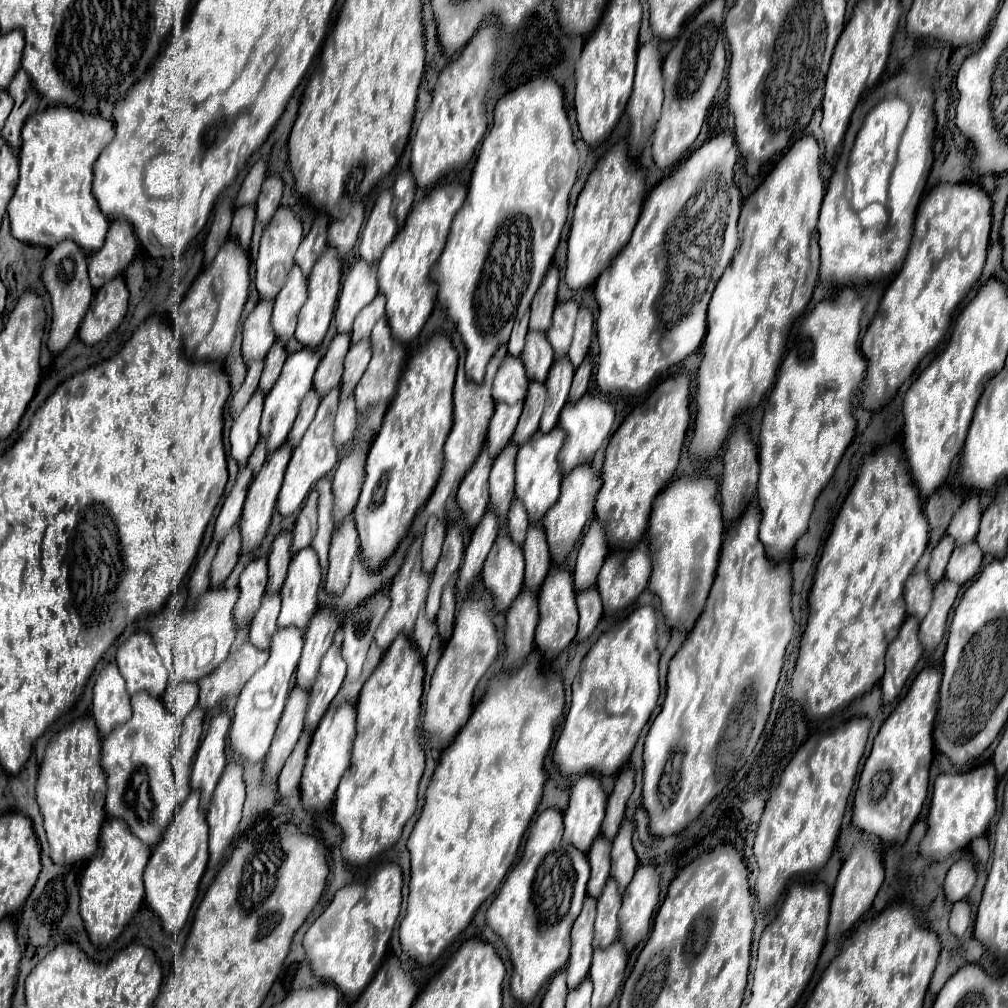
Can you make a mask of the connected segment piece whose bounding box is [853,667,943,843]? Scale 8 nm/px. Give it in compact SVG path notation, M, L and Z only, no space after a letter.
M925 667L911 683L909 693L887 717L879 735L875 737L873 751L865 761L855 801L853 801L853 827L879 835L889 843L905 843L921 807L927 799L929 767L933 759L933 719L937 713L941 667Z

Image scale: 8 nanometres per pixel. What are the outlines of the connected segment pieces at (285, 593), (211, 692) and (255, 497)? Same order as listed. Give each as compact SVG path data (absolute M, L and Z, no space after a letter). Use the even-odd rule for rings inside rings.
M313 547L301 549L289 565L285 585L281 589L281 615L279 627L307 629L317 611L317 589L321 583L321 567Z
M251 643L241 645L231 653L215 671L199 681L199 701L197 707L203 711L213 709L227 697L239 695L251 675L265 665L269 653L253 647Z
M281 445L277 451L267 455L267 461L263 465L263 469L259 471L259 475L255 477L255 481L249 485L249 493L245 499L245 507L243 507L243 515L239 521L239 529L241 529L241 537L243 537L243 545L241 545L241 553L251 553L253 549L257 549L263 541L263 537L267 535L267 529L271 525L271 517L275 511L275 503L277 503L277 495L283 483L283 475L287 469L287 463L291 459L291 447L289 445Z

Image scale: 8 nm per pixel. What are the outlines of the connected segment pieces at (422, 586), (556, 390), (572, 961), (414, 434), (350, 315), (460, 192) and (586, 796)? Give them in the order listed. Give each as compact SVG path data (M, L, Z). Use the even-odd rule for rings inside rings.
M417 537L417 539L413 541L413 545L409 547L407 557L405 557L405 563L403 563L403 567L399 569L399 573L395 575L395 579L393 579L393 583L391 583L391 587L389 587L391 607L389 607L385 619L381 621L381 625L379 625L377 633L375 633L375 641L377 641L377 647L379 647L381 651L387 651L389 645L393 643L393 639L395 639L399 633L405 633L405 635L411 635L411 633L413 633L417 613L419 613L421 605L425 605L427 587L429 587L429 577L421 571L419 549L421 549L421 537Z
M557 359L549 371L549 377L545 381L547 385L547 405L545 405L545 415L541 417L541 433L551 431L557 421L559 421L559 413L563 409L563 405L567 403L567 395L569 395L569 387L573 381L575 369L569 363L569 359Z
M585 899L583 911L577 917L571 931L571 957L567 963L567 985L577 987L587 975L593 957L593 923L595 923L595 899Z
M433 335L421 349L415 353L407 369L399 381L397 395L389 405L383 425L369 449L367 465L365 465L365 483L355 505L353 517L359 523L359 541L361 541L361 559L367 563L371 571L377 571L385 565L385 561L395 553L401 539L407 535L417 511L427 503L429 495L433 493L437 479L443 471L443 445L451 431L453 423L453 383L457 371L457 351L453 349L451 341L445 335ZM385 483L385 491L381 491L381 503L373 503L373 495L377 495L377 487Z
M363 259L357 261L339 293L337 309L335 309L335 325L339 333L349 333L357 313L369 305L377 295L377 265L369 265Z
M449 183L433 189L411 209L405 227L395 235L393 243L385 249L379 261L379 291L387 297L387 321L393 339L399 343L415 341L435 307L437 285L433 283L429 273L435 265L435 259L445 247L451 221L465 203L465 197L467 187L459 183Z
M593 775L581 777L571 789L569 809L565 811L563 839L581 853L587 853L591 843L599 837L605 807L607 795L601 787L601 781Z

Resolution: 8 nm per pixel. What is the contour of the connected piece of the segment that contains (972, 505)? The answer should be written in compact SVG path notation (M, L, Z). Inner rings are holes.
M971 495L961 509L955 513L947 535L955 541L957 547L967 545L971 541L975 541L977 531L979 531L979 519L981 519L981 507L979 507L979 497Z

